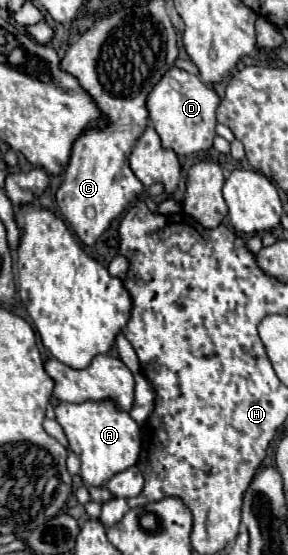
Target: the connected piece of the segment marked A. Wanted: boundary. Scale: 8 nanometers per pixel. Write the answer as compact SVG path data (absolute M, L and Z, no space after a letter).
M113 399L83 403L61 401L55 407L55 417L69 439L69 447L81 459L81 479L85 485L105 485L115 473L137 463L141 451L141 429Z

